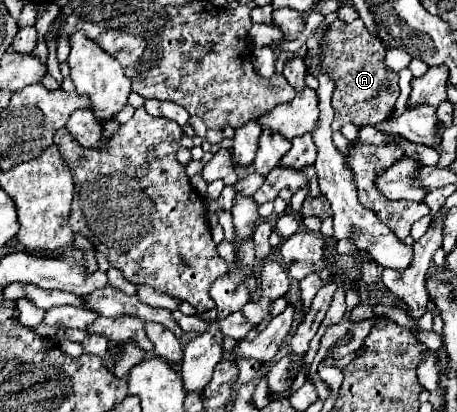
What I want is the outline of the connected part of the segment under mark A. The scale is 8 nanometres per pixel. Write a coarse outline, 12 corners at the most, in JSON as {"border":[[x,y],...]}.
{"border":[[360,18],[334,20],[308,74],[334,80],[334,128],[390,118],[400,90]]}

